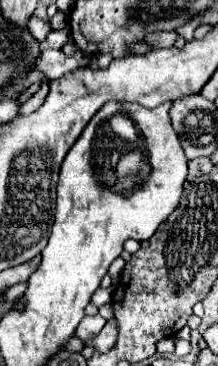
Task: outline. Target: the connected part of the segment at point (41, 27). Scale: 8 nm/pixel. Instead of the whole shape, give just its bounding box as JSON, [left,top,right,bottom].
[29,16,53,42]

